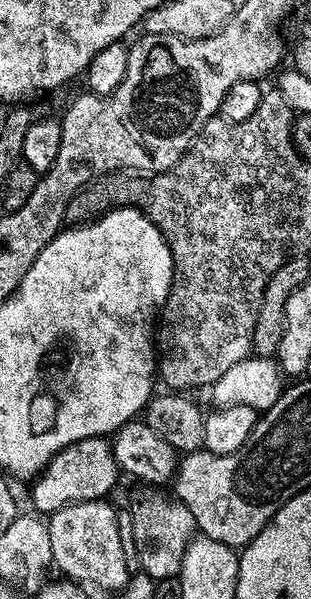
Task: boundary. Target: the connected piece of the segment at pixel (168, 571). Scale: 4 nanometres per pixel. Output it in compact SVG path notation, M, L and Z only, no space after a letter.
M164 494L138 495L136 503L130 506L130 513L140 570L153 580L177 577L186 548L198 534L192 513L175 497L167 498Z

